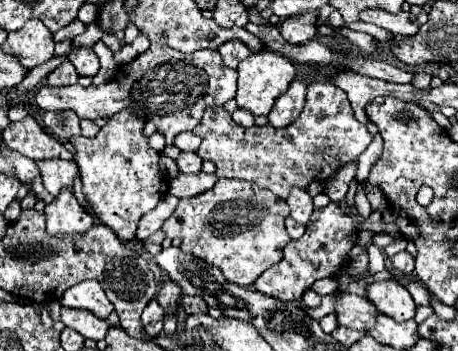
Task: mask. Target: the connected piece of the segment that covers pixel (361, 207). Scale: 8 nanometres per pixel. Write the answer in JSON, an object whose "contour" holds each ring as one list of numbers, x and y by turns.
{"contour":[[359,184,359,192,357,192,357,198,355,198,355,208,357,208,359,216,365,218,365,220,367,220,369,214,373,212,373,210,371,210,371,204,369,204,369,200,367,200,367,196,365,196,363,184]]}

